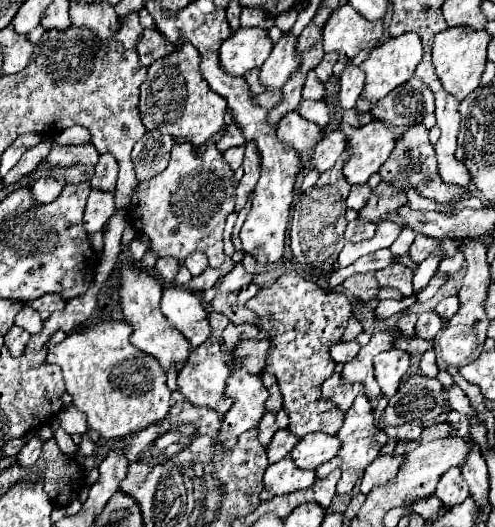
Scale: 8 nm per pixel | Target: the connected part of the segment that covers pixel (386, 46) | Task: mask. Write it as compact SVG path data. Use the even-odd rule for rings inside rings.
M404 33L400 37L390 37L384 43L380 43L378 47L374 47L370 51L370 55L360 63L360 69L366 75L366 83L364 83L364 93L362 97L366 97L368 101L376 103L380 101L384 95L388 95L394 87L406 83L412 75L416 65L422 61L422 41L416 33Z

